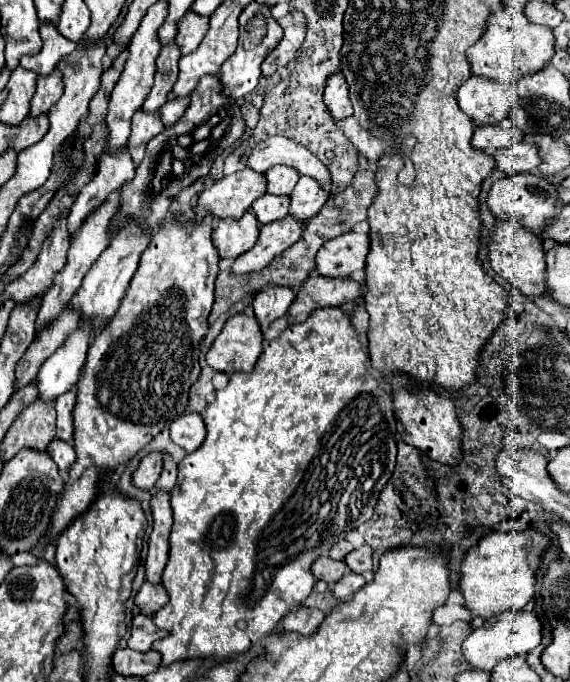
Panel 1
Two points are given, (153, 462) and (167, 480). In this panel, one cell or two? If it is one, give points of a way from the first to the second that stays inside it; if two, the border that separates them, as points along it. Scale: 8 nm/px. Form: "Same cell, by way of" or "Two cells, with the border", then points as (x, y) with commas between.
Two cells, with the border (153, 492), (155, 486), (157, 485), (158, 479), (160, 478), (162, 471), (164, 470), (164, 459), (167, 454)

